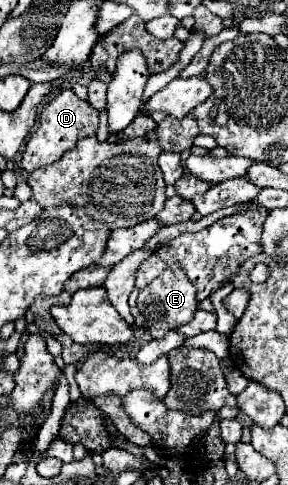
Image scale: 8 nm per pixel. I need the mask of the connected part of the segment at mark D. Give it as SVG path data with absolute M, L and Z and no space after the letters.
M72 90L60 92L40 114L40 126L30 136L22 154L22 168L30 174L38 166L58 162L66 150L74 148L78 138L92 136L96 134L96 130L98 130L98 110L92 108L88 102L80 100Z

